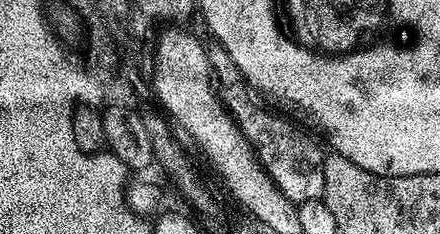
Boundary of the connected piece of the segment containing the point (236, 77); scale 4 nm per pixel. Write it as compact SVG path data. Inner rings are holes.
M212 42L207 45L208 64L212 68L212 79L214 87L220 97L224 108L236 121L240 133L243 134L260 159L260 165L266 174L290 202L297 206L311 200L319 200L324 194L324 183L322 182L322 166L324 165L325 149L315 144L306 133L303 127L297 126L291 119L283 120L272 112L267 112L254 95L253 89L245 80L242 70L226 54L221 44ZM292 124L293 125L292 125ZM300 127L300 128L295 128Z

